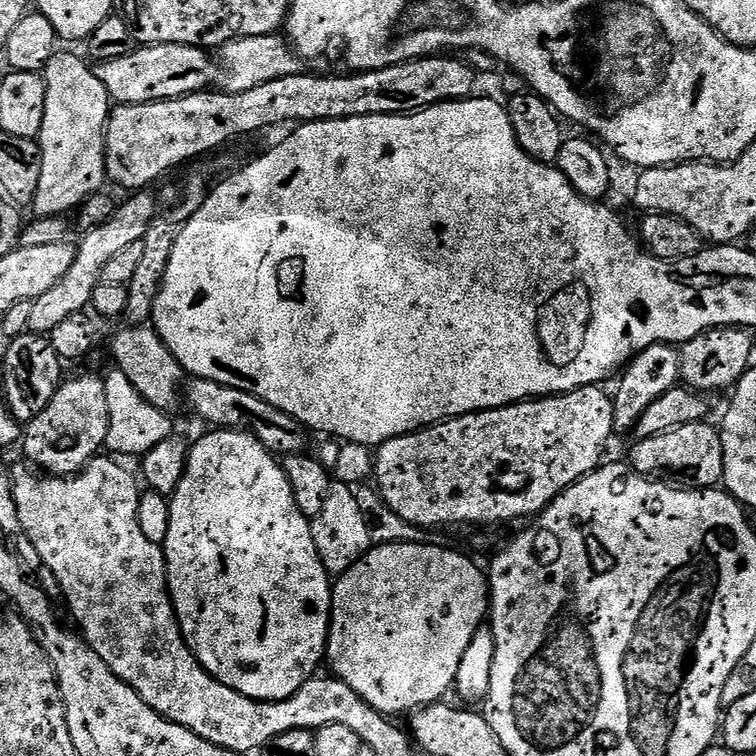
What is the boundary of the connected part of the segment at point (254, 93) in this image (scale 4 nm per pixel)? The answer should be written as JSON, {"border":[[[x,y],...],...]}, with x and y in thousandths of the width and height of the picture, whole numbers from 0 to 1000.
{"border":[[[578,71],[574,74],[557,74],[554,79],[538,79],[534,85],[522,85],[505,93],[493,95],[468,95],[464,98],[450,98],[455,101],[406,101],[406,94],[398,93],[393,101],[380,101],[378,103],[362,103],[357,108],[347,108],[336,114],[336,119],[320,119],[319,122],[298,122],[295,119],[271,119],[269,122],[254,122],[250,127],[230,130],[229,132],[205,132],[192,138],[153,138],[147,144],[143,155],[143,173],[138,183],[138,208],[143,210],[142,237],[153,243],[160,243],[168,251],[190,251],[205,241],[210,233],[221,230],[226,222],[233,222],[237,217],[243,217],[247,212],[259,212],[263,206],[270,206],[274,201],[280,201],[284,196],[291,196],[295,190],[302,190],[306,185],[312,185],[316,180],[328,180],[332,175],[344,175],[348,169],[360,169],[364,164],[414,164],[418,159],[456,159],[470,153],[533,153],[541,148],[554,148],[558,143],[573,143],[575,138],[589,138],[593,132],[618,132],[627,123],[627,108],[631,97],[623,83],[602,79],[598,71]]]}

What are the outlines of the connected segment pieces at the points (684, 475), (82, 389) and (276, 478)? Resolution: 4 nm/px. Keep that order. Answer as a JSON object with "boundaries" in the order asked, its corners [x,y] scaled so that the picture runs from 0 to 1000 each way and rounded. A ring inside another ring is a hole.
{"boundaries":[[[[937,558],[897,563],[865,579],[841,582],[837,589],[836,599],[828,603],[828,608],[845,630],[888,638],[902,646],[946,646],[958,634],[955,579]]],[[[131,496],[128,499],[101,497],[97,503],[86,501],[74,517],[74,524],[66,532],[66,537],[61,537],[61,542],[56,542],[50,553],[36,557],[29,577],[32,598],[38,603],[36,607],[49,620],[71,630],[99,630],[106,626],[131,599],[127,597],[139,591],[143,579],[143,538],[136,501]]],[[[275,569],[261,587],[249,595],[249,610],[243,630],[235,638],[225,657],[225,706],[220,706],[216,720],[217,741],[222,746],[222,780],[228,786],[228,800],[233,804],[233,821],[238,824],[238,837],[249,857],[262,870],[262,876],[288,902],[315,913],[325,923],[337,926],[377,926],[384,923],[405,901],[419,893],[423,873],[430,872],[434,856],[434,829],[439,821],[440,769],[426,749],[421,722],[415,722],[413,688],[394,675],[389,664],[389,648],[378,638],[372,610],[354,594],[348,593],[341,579],[331,571],[306,569]]]]}

